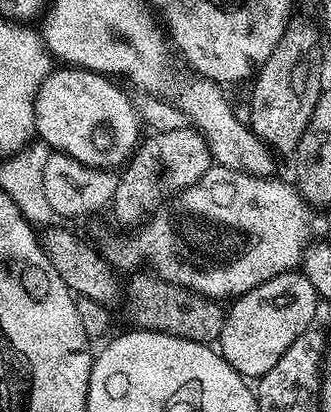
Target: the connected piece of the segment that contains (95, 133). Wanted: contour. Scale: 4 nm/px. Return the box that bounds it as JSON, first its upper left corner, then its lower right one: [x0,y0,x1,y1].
[34,65,140,167]

